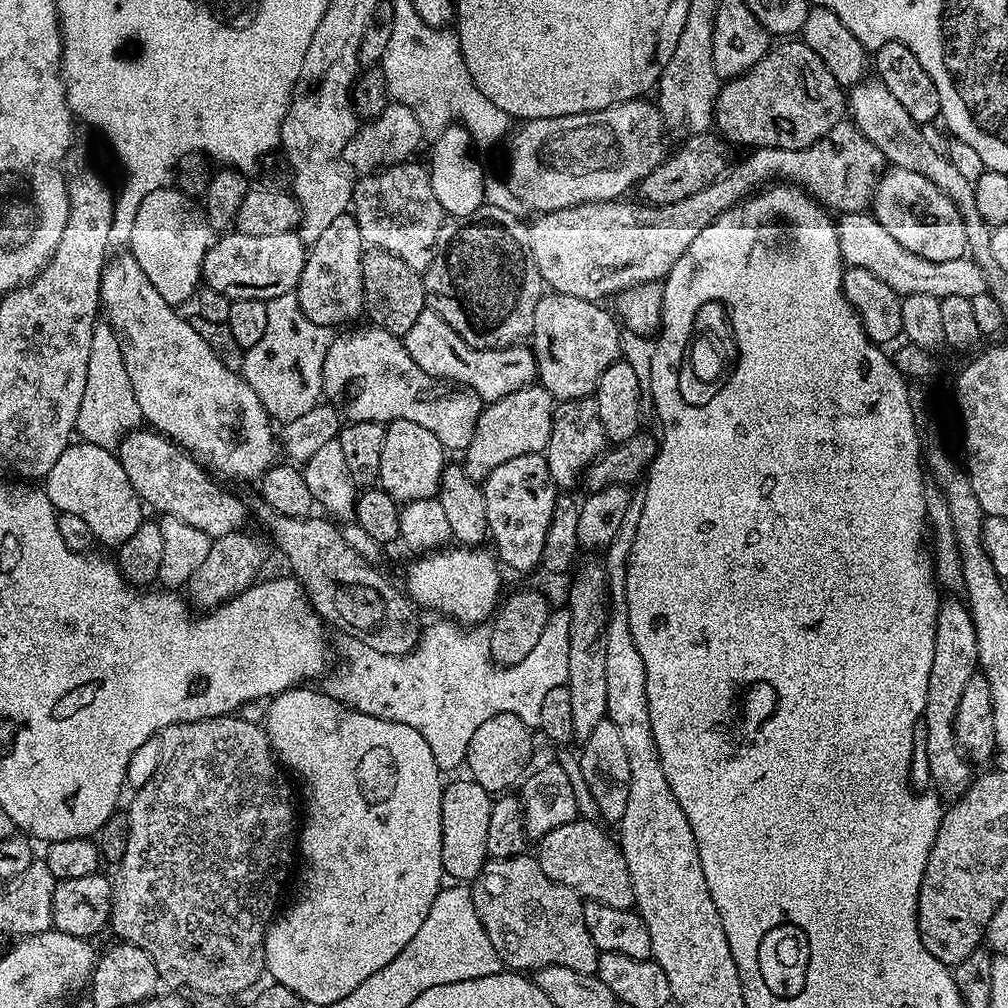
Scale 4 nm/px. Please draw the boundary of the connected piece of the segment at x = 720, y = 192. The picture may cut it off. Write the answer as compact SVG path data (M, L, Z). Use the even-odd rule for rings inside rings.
M841 122L838 126L834 126L834 130L830 130L830 134L818 138L818 142L805 148L798 150L761 148L758 156L760 160L752 160L749 164L742 165L737 172L729 171L713 184L708 184L702 190L690 194L690 198L682 198L682 202L653 206L643 202L623 204L625 201L617 198L601 200L595 204L576 204L572 208L537 215L536 221L531 221L528 233L530 250L534 254L534 262L540 271L540 279L552 292L600 302L603 301L603 296L615 297L636 284L663 281L668 271L674 266L674 262L678 262L678 258L686 250L686 246L694 242L699 231L714 218L718 218L718 214L722 214L727 208L733 208L741 200L753 195L763 185L760 184L763 180L771 181L775 178L780 182L791 182L803 188L813 200L823 204L833 213L847 214L863 212L871 205L876 184L886 168L885 158L878 150L878 146L874 146L870 138L863 136L852 122Z

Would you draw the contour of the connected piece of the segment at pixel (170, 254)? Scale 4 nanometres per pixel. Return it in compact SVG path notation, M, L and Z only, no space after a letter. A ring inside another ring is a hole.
M162 186L138 206L138 218L134 218L134 230L126 241L127 251L142 266L142 274L150 278L150 286L166 298L166 302L179 306L189 300L201 287L200 270L206 250L214 243L214 232L209 227L203 207L193 197L176 186Z

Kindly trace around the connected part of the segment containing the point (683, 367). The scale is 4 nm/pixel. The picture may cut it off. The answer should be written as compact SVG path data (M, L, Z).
M710 296L701 302L700 306L692 312L692 320L688 324L688 336L684 336L684 349L680 351L680 364L676 364L676 392L680 392L681 402L694 410L702 410L708 403L714 402L714 397L732 385L734 374L741 372L741 363L746 356L744 343L734 333L736 310L729 299Z

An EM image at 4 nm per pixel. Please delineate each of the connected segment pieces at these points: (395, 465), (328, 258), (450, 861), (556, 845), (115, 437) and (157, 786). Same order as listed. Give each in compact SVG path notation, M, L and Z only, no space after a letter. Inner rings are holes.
M394 420L385 427L384 441L382 442L382 466L380 467L379 487L384 489L386 494L390 494L401 505L406 505L418 498L433 498L439 493L440 479L444 473L446 463L446 449L426 426L418 426L418 422L409 420Z
M345 214L334 218L322 234L307 249L300 281L296 283L298 306L310 322L335 329L336 324L348 326L364 312L364 287L362 286L362 258L364 239L358 230L355 215Z
M473 779L448 782L444 787L440 813L442 814L442 864L445 875L456 882L475 880L488 859L487 827L492 809L491 793Z
M577 818L571 820L566 826L558 826L539 837L538 844L540 844L538 859L546 878L574 890L584 900L602 902L606 906L618 906L619 908L633 907L632 884L628 881L628 867L624 852L620 849L619 843L613 837L611 840L598 825L591 824L583 818Z
M106 322L94 326L94 338L90 338L90 366L86 370L86 394L82 394L82 406L78 410L76 432L81 441L103 448L119 449L129 432L141 427L144 415L134 398L134 386L126 374L122 350L114 330Z
M229 714L226 716L215 716L214 718L206 718L205 720L195 720L189 724L175 724L164 729L158 740L158 763L156 772L150 778L150 782L139 785L135 789L136 797L132 800L132 805L126 808L126 815L129 822L129 841L126 842L126 852L122 855L122 860L115 865L114 872L116 876L111 877L112 881L112 919L110 921L110 932L116 935L117 941L133 944L142 950L146 950L146 954L150 954L150 958L156 967L156 973L160 976L161 981L166 985L169 984L169 989L180 990L176 988L189 988L192 992L201 992L204 996L236 996L239 992L244 992L247 988L255 989L261 983L260 975L265 975L264 967L264 933L266 926L271 924L274 919L274 913L277 911L276 899L280 896L280 891L284 888L284 883L288 880L288 871L292 868L292 860L294 864L294 837L298 832L298 804L292 801L292 788L288 785L289 777L286 775L285 769L282 767L279 760L276 759L272 751L272 743L268 737L267 731L263 727L260 728L252 720L243 720L240 714Z

